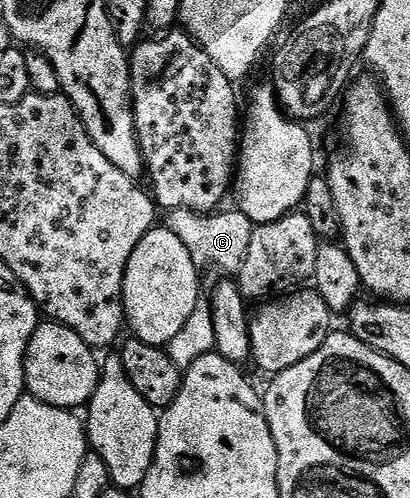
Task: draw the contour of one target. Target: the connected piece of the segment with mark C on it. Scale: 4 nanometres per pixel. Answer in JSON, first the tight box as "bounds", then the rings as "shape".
{"bounds":[163,209,255,275],"shape":[[[173,209],[166,212],[163,225],[184,242],[197,267],[213,267],[223,271],[222,274],[235,275],[244,264],[255,224],[238,209],[221,212],[207,214],[189,209]]]}

